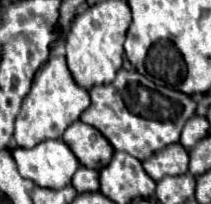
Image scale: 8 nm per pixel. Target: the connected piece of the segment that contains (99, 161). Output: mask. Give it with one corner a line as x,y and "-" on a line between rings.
82,121
72,123
66,129
66,133
64,133
62,139
70,147
70,151
76,155
76,159
80,161
80,165
84,165
88,169
100,171
112,159
114,149
106,141
106,137
98,129
86,125

